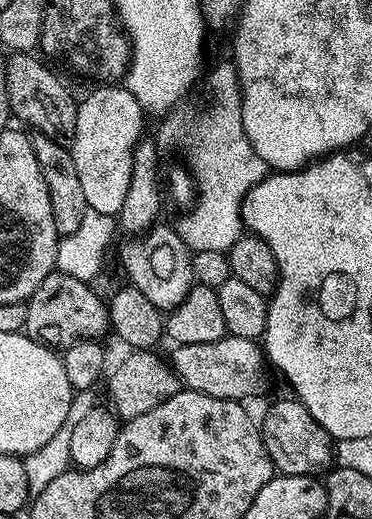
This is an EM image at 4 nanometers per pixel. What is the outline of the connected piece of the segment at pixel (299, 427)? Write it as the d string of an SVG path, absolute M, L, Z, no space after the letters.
M296 398L288 399L275 401L266 410L265 417L260 417L259 427L263 446L271 458L274 469L280 475L316 477L330 467L335 456L334 441L327 434L327 430L323 430L319 422L311 418L309 411Z

